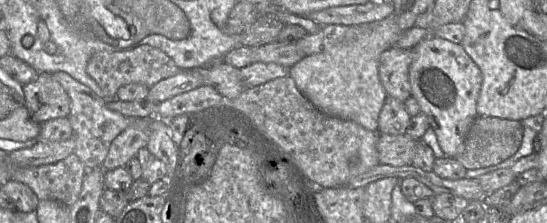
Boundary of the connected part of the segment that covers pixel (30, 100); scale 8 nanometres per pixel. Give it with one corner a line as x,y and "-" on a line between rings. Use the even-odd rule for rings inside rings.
39,73
30,83
23,85
24,106
36,123
68,117
70,98
53,73

